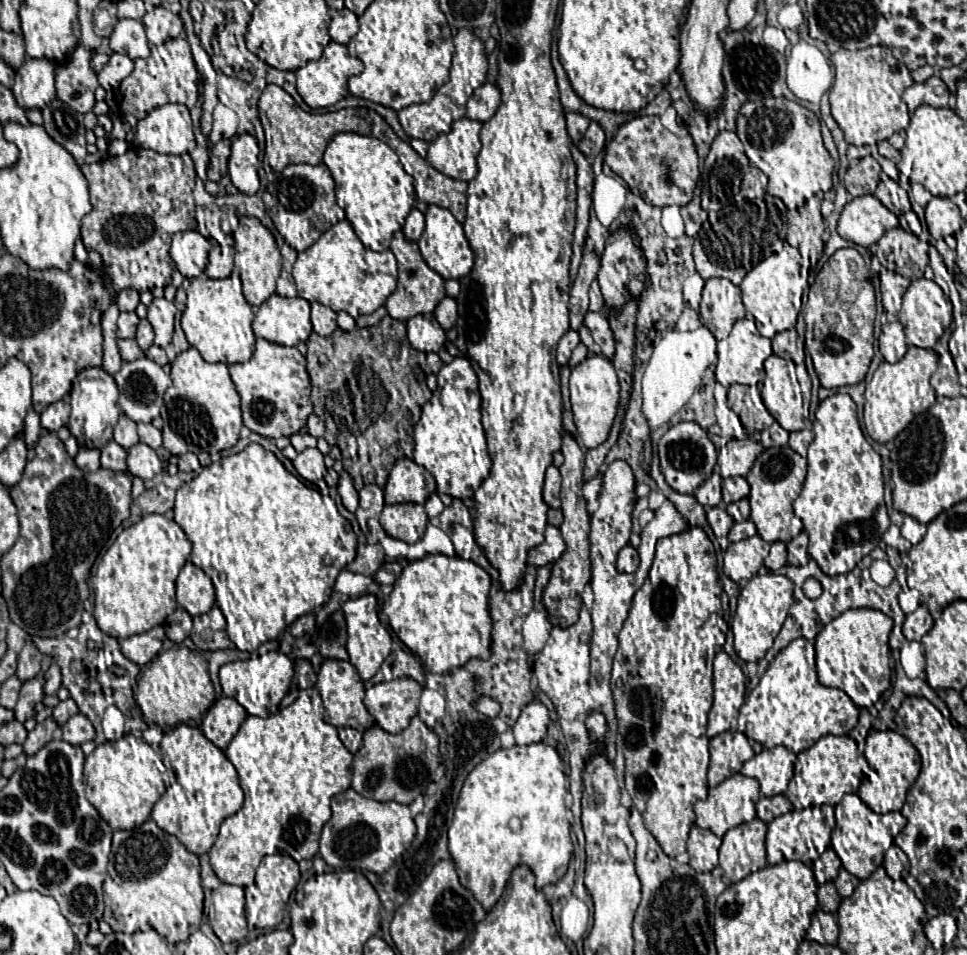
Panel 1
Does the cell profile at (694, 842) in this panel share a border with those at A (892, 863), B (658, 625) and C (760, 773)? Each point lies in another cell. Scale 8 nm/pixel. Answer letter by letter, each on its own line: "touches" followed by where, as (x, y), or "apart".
A: apart
B: touches (688, 836)
C: apart

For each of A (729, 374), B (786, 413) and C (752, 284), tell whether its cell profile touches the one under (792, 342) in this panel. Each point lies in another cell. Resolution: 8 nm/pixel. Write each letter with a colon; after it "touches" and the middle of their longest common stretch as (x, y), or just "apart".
A: touches (771, 346)
B: touches (787, 359)
C: touches (782, 331)

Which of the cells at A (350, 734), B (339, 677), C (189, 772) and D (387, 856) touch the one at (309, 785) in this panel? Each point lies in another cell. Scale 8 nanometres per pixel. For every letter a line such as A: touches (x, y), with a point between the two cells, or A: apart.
A: touches (342, 742)
B: touches (323, 706)
C: touches (242, 802)
D: touches (329, 817)

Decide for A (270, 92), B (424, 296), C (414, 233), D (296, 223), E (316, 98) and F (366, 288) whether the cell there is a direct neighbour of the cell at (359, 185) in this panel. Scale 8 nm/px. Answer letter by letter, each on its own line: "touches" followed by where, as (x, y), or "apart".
A: touches (333, 137)
B: touches (392, 238)
C: touches (405, 218)
D: touches (334, 188)
E: apart
F: touches (359, 238)

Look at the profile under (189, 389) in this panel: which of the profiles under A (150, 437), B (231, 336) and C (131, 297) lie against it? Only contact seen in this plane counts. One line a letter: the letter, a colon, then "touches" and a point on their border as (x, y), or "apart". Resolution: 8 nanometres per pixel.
A: touches (162, 437)
B: touches (205, 359)
C: apart

